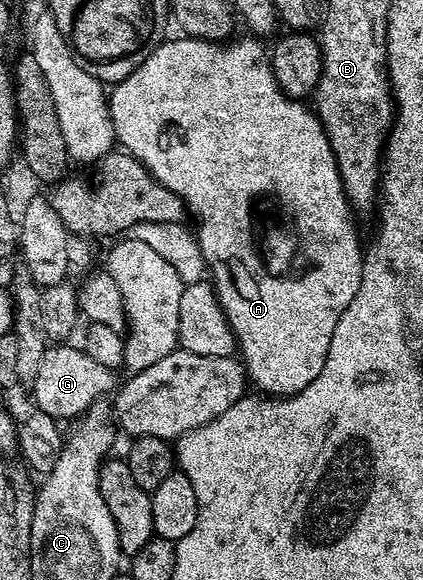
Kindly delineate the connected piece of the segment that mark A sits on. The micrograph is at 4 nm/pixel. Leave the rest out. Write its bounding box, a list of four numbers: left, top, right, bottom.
[109,37,365,397]

